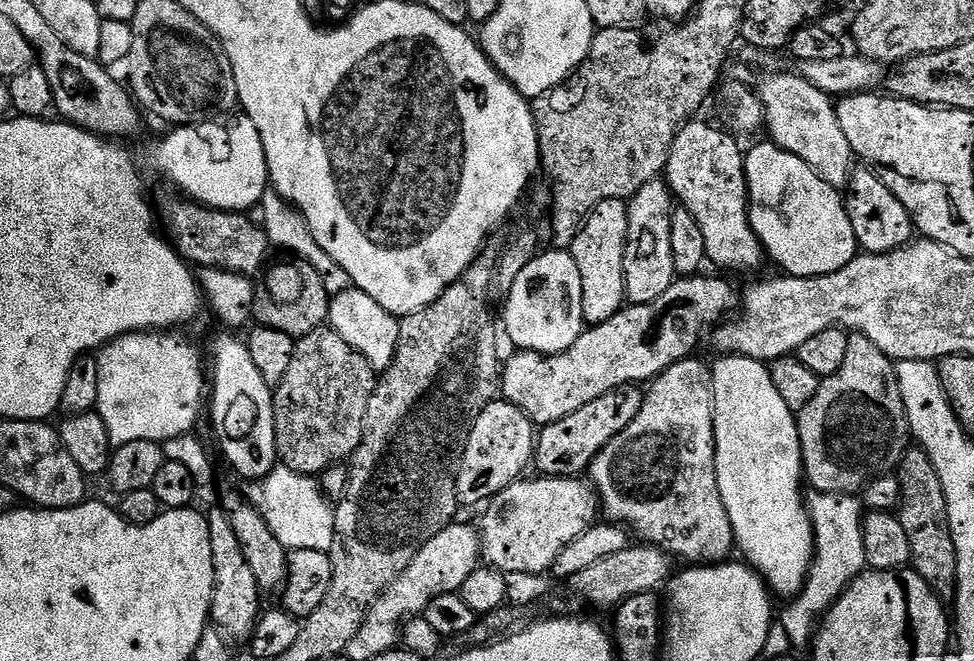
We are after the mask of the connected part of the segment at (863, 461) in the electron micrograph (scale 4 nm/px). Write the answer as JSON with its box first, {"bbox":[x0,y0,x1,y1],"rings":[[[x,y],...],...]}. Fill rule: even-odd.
{"bbox":[796,334,910,496],"rings":[[[859,334],[849,335],[846,359],[841,368],[821,379],[818,394],[810,398],[805,408],[799,409],[796,425],[802,446],[804,474],[807,483],[812,483],[811,487],[815,491],[856,496],[873,480],[893,475],[908,452],[910,433],[906,406],[902,402],[902,390],[898,390],[898,374],[892,357],[878,350],[870,338]]]}

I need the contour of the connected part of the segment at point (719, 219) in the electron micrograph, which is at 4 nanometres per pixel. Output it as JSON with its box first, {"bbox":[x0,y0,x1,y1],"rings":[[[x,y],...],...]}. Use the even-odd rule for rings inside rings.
{"bbox":[666,122,766,272],"rings":[[[689,122],[681,128],[674,138],[668,155],[666,183],[672,195],[683,207],[694,214],[698,227],[706,241],[707,263],[717,264],[720,268],[729,268],[732,272],[752,272],[760,263],[765,263],[766,253],[760,245],[760,239],[754,234],[748,217],[748,183],[744,169],[745,153],[740,152],[740,144],[731,131],[723,132],[720,128],[711,128],[708,124]]]}

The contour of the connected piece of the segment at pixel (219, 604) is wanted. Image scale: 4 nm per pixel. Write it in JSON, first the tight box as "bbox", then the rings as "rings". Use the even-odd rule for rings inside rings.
{"bbox":[207,508,262,642],"rings":[[[216,508],[212,512],[209,511],[207,517],[210,526],[210,548],[215,568],[211,623],[221,629],[225,637],[233,641],[234,639],[244,640],[244,642],[251,641],[252,631],[256,629],[256,621],[262,615],[260,587],[257,586],[254,574],[251,573],[250,565],[243,557],[234,528],[230,525],[230,520],[223,509]]]}

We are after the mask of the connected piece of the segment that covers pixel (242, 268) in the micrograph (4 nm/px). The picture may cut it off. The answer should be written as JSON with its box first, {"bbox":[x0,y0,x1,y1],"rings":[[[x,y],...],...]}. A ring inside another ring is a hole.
{"bbox":[158,198,270,278],"rings":[[[187,198],[179,199],[166,201],[158,208],[158,216],[167,239],[189,265],[200,270],[217,268],[249,278],[256,278],[260,271],[260,275],[265,271],[269,263],[270,243],[263,227],[256,220],[255,224],[250,218],[251,215],[223,212],[217,208],[205,208],[203,204]]]}

